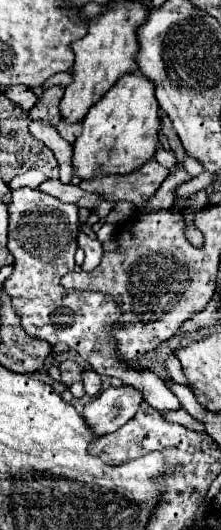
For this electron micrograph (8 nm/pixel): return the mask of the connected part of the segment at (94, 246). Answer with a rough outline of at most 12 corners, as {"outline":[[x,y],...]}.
{"outline":[[79,226],[77,244],[85,252],[83,270],[93,270],[103,248]]}

